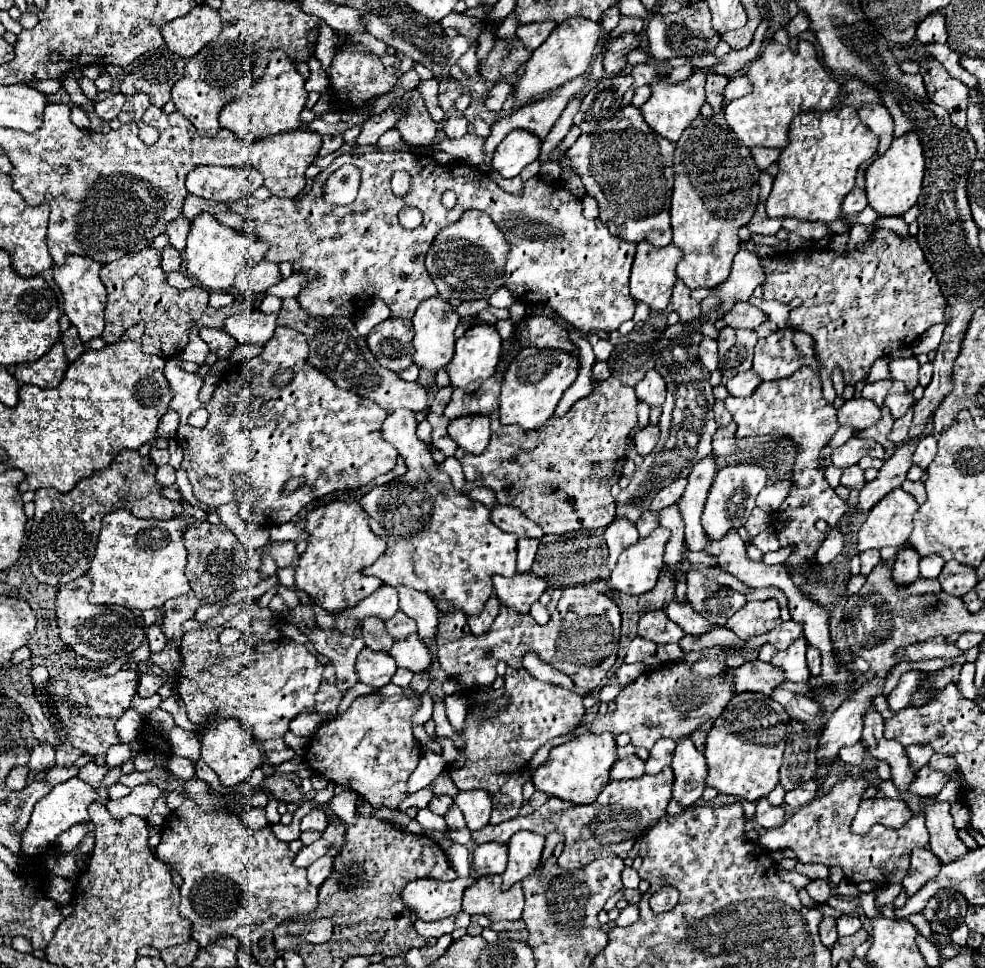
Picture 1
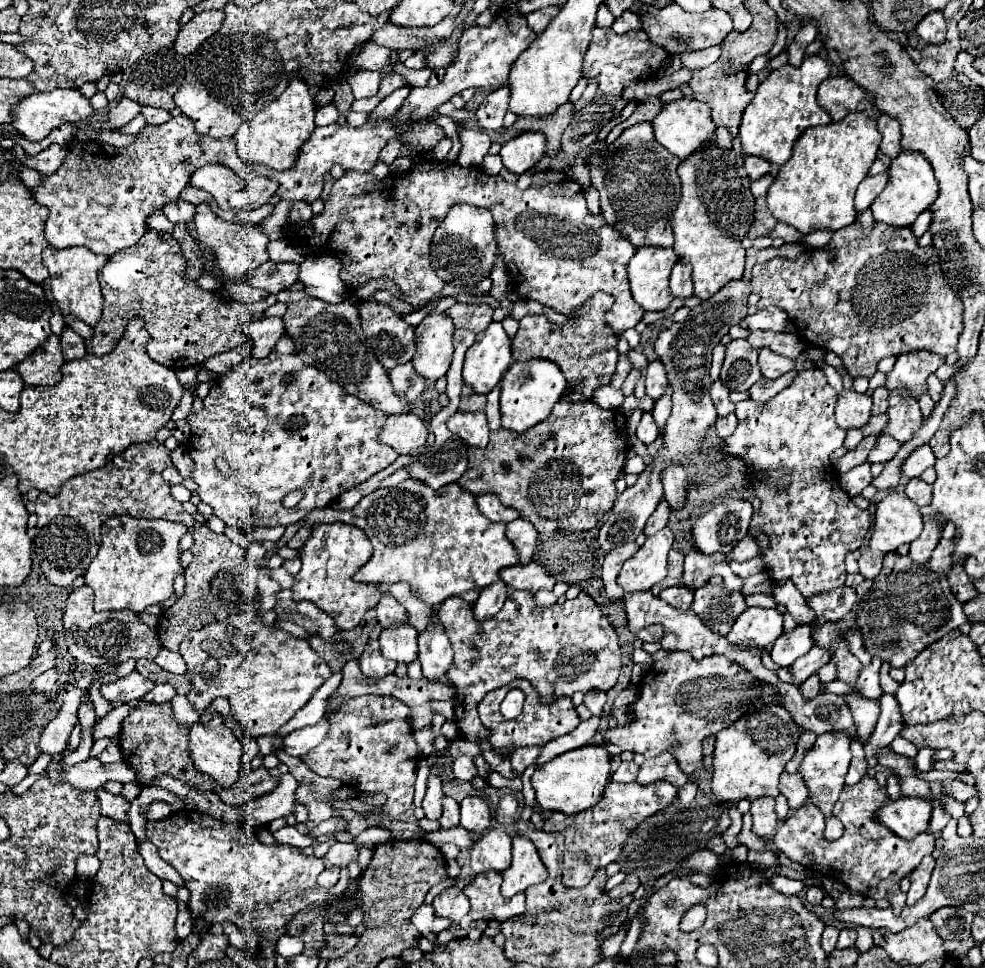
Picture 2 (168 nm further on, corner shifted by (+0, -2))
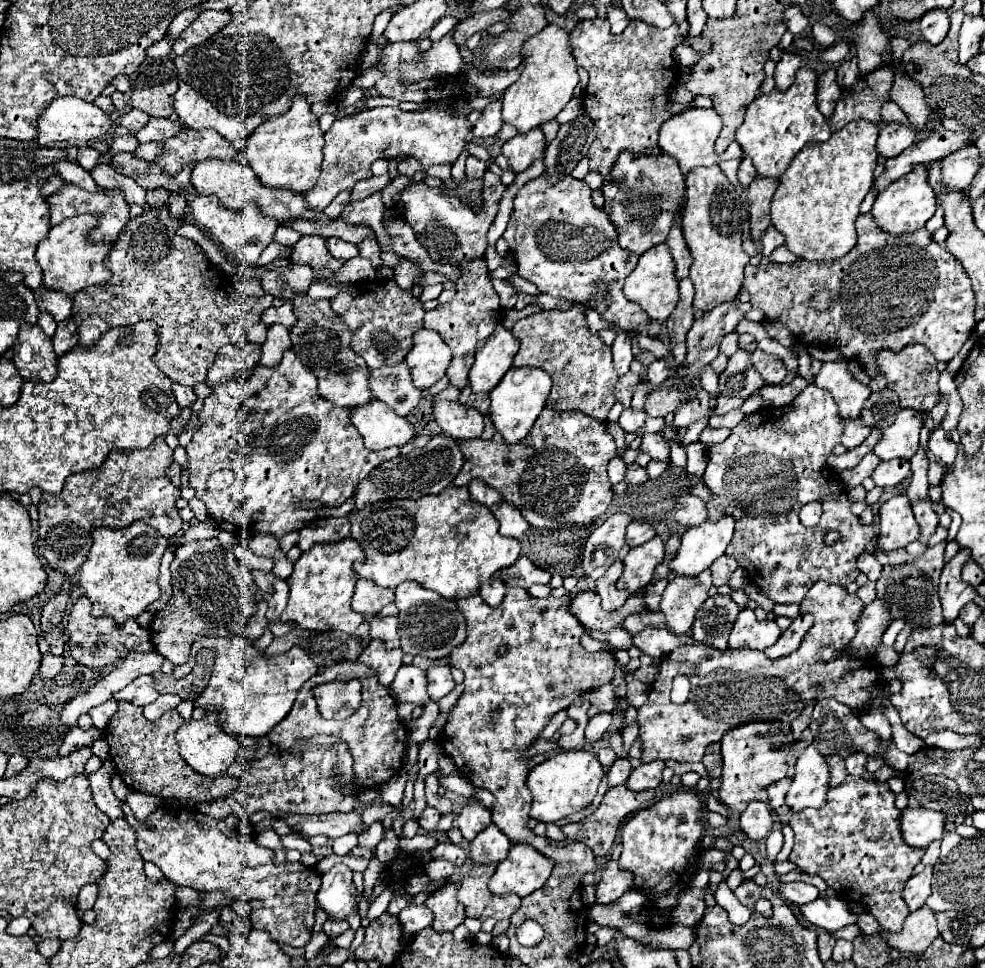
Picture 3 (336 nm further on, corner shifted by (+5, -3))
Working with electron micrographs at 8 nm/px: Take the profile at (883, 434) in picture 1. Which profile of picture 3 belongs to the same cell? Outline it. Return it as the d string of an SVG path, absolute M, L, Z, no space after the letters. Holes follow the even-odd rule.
M843 419L843 435L841 435L841 443L847 449L853 449L857 445L861 445L867 437L869 437L871 429L863 425L863 421L859 419Z

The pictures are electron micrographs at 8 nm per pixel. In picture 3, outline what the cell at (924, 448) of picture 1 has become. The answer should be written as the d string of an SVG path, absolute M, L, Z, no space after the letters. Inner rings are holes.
M893 459L893 461L881 461L877 465L877 469L873 471L871 479L875 481L875 485L879 487L895 487L899 483L903 483L909 475L909 461L901 461L901 459Z

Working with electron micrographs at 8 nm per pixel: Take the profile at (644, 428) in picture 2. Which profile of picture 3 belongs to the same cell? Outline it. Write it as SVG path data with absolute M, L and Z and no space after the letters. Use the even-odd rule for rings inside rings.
M627 407L627 409L623 409L623 413L621 413L621 417L619 417L617 423L619 423L627 433L637 433L637 431L641 431L645 419L647 419L647 413L645 413L643 409Z

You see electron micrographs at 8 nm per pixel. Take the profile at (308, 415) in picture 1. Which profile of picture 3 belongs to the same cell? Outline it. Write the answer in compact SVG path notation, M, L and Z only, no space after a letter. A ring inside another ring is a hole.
M293 351L285 353L277 369L257 365L253 377L247 381L237 379L217 385L217 389L213 389L213 393L203 401L199 419L201 429L195 431L187 445L189 485L207 505L215 525L235 535L271 533L279 539L291 531L299 531L305 522L319 519L316 509L302 507L305 501L319 501L323 507L339 507L353 495L353 485L361 477L367 477L379 463L399 455L399 449L367 449L363 445L363 437L349 421L349 409L335 407L319 397L317 377L305 369ZM221 469L233 469L235 483L223 491L209 491L207 477Z

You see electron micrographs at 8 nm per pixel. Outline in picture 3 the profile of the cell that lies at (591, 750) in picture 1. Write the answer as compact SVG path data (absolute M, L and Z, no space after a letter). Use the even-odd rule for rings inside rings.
M567 751L553 755L551 759L535 765L525 781L525 785L533 793L529 817L541 823L555 823L567 815L585 809L587 805L591 805L603 777L605 777L605 769L597 761L597 757L587 751Z

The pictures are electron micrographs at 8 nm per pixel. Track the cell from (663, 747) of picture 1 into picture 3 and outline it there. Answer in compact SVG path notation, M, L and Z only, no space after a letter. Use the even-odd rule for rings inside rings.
M651 761L651 763L643 763L641 767L633 769L629 779L625 781L625 785L631 791L647 791L647 789L655 789L661 783L661 771L665 769L663 761Z

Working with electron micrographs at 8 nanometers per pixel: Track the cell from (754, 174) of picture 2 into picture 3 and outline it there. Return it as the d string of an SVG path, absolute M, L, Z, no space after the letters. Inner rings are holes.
M743 157L741 165L739 165L739 171L737 171L737 177L739 177L739 183L743 187L747 187L757 177L757 171L753 169L753 163L749 161L749 157Z

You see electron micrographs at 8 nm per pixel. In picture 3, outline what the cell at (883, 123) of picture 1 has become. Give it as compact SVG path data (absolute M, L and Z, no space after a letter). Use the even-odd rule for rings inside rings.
M885 123L881 127L881 135L877 141L877 151L883 157L897 157L901 155L909 145L915 143L915 131L901 125L901 123Z

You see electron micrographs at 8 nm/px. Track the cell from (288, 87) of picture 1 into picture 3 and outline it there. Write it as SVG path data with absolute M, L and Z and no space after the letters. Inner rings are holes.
M295 97L287 113L265 121L261 127L257 127L255 133L249 135L247 141L247 157L261 185L273 189L287 189L295 195L301 195L315 187L321 171L325 141L319 129L319 119L315 113L311 113L305 97Z

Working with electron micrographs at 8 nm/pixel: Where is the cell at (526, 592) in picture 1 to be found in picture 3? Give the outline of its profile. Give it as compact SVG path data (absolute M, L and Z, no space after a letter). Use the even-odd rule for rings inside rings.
M521 555L515 565L503 569L501 577L509 587L521 587L521 589L529 589L533 583L549 583L551 581L551 573L537 567L525 555Z

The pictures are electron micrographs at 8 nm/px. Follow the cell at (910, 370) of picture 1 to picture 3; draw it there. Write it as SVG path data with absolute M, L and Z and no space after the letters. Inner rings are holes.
M907 345L899 353L893 353L889 349L881 349L877 353L877 369L881 375L885 375L887 387L897 393L903 407L915 409L919 413L927 413L939 403L941 393L937 387L937 379L939 379L937 359L923 345Z

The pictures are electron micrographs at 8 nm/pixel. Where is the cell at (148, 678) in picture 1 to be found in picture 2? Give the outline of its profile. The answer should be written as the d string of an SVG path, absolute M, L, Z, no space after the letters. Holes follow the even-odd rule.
M154 684L154 688L144 696L144 700L154 702L154 704L162 704L162 702L170 702L174 694L176 694L176 690L170 684Z

